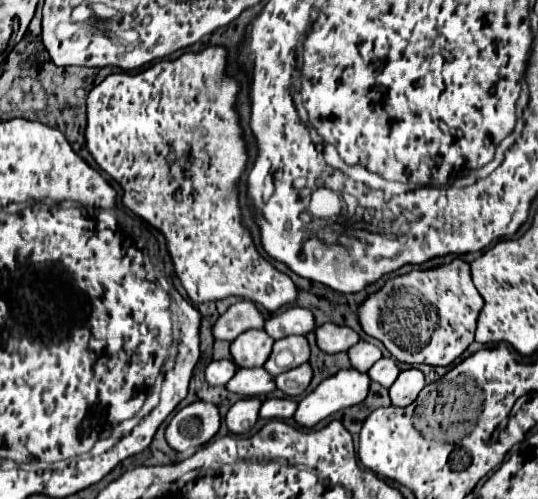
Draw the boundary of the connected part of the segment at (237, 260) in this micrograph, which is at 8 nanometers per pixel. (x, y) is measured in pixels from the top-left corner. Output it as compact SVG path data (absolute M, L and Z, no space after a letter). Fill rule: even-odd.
M209 46L203 52L185 52L183 56L179 56L177 60L159 60L151 66L147 66L145 70L139 72L117 72L107 76L99 86L95 86L89 94L87 100L87 130L85 130L85 138L87 138L87 148L93 154L95 162L113 178L121 184L121 188L125 190L123 196L123 204L135 212L137 216L141 216L143 220L147 220L149 224L153 224L157 230L161 230L167 238L167 250L173 258L175 264L175 274L179 276L181 284L185 286L189 298L193 302L207 302L207 300L223 300L227 296L239 296L239 298L249 298L255 304L265 306L267 310L277 310L283 304L289 304L297 298L297 288L291 282L291 278L287 274L281 274L279 270L275 270L253 246L253 240L249 236L249 232L241 226L241 214L239 214L239 204L237 204L237 180L241 176L241 172L245 170L245 162L247 162L247 152L245 152L245 142L241 138L241 128L239 128L239 120L237 120L237 112L233 110L237 92L239 92L239 84L233 78L225 76L225 62L227 62L227 50L223 46ZM183 156L187 156L185 160L185 180L179 182L179 186L173 184L173 174L171 174L171 166L175 160L181 160Z

